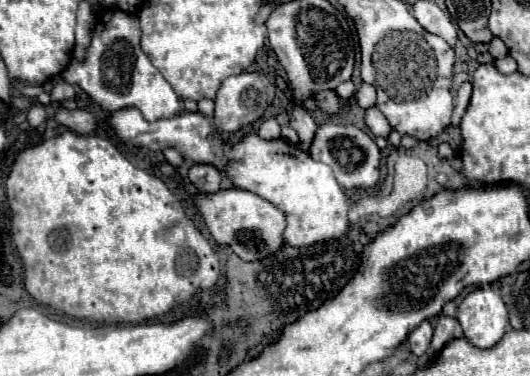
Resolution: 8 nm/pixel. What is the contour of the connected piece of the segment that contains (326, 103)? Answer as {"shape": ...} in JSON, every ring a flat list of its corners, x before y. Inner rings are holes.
{"shape":[[332,90,330,92,318,92,314,96,316,96,316,100,318,100,322,110,326,110,328,114,338,112,338,96,336,96,336,92,332,92]]}

